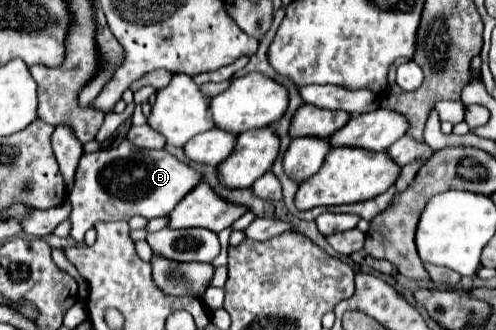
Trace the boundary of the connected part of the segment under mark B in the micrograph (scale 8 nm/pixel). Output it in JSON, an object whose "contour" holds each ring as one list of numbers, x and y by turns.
{"contour":[[123,140,113,150,83,154,77,168,75,186,68,194,71,200,71,238,85,244,83,236,97,220,129,220,143,216,147,220,167,216,177,202,199,184,201,176,187,164,181,164,165,150,139,150]]}

